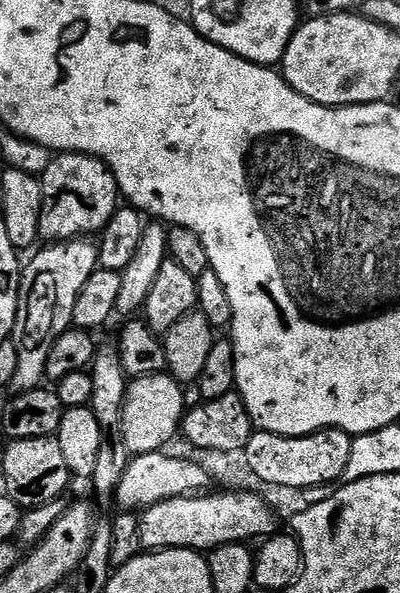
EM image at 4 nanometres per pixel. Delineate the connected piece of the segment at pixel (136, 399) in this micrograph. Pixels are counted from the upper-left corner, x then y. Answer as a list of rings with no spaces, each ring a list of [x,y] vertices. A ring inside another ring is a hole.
[[[168,373],[142,374],[134,377],[125,387],[125,403],[121,409],[121,431],[123,444],[129,449],[130,455],[156,454],[161,452],[169,441],[178,437],[181,419],[184,418],[186,408],[183,404],[183,386],[176,382]]]

